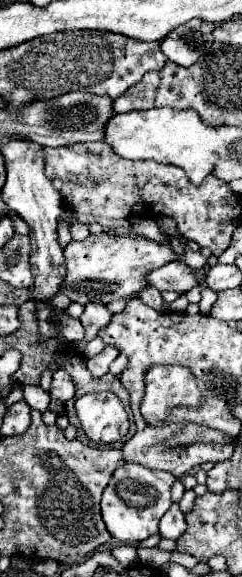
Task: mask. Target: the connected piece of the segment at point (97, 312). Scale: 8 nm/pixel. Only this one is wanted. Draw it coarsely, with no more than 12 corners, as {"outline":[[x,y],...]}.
{"outline":[[87,304],[79,320],[87,328],[85,340],[75,344],[83,352],[99,328],[111,320],[113,314],[105,304]]}

